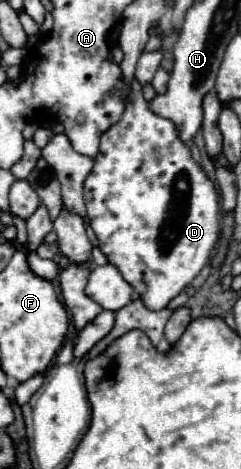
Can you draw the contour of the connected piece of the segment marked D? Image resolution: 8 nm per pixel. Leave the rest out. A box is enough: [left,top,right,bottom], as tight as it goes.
[83,81,219,309]

